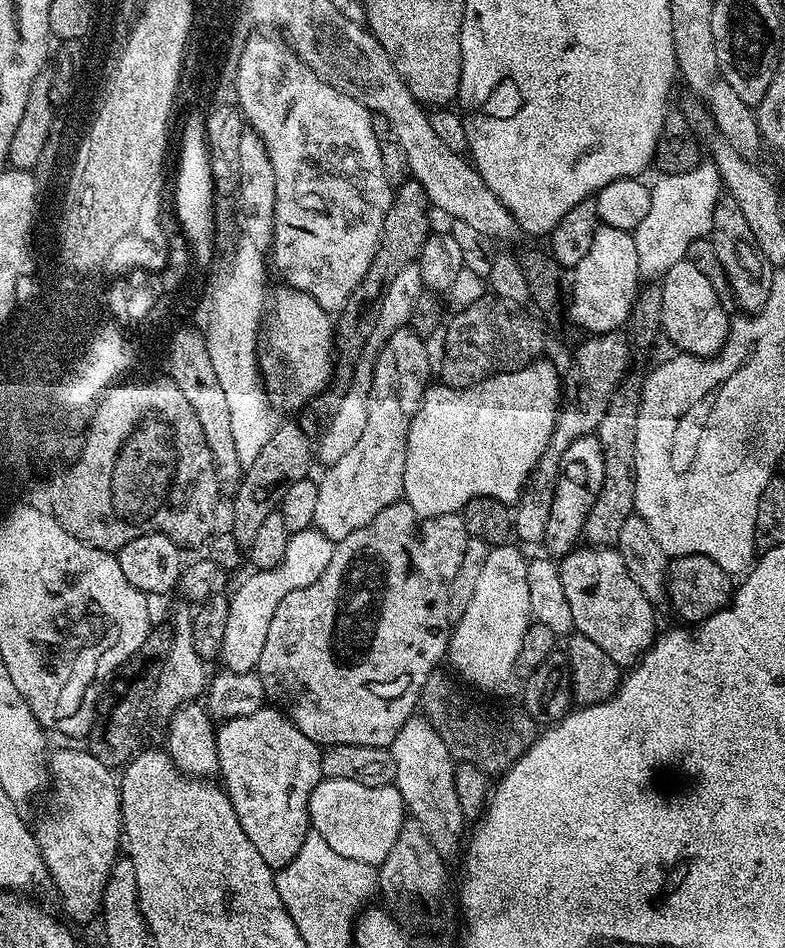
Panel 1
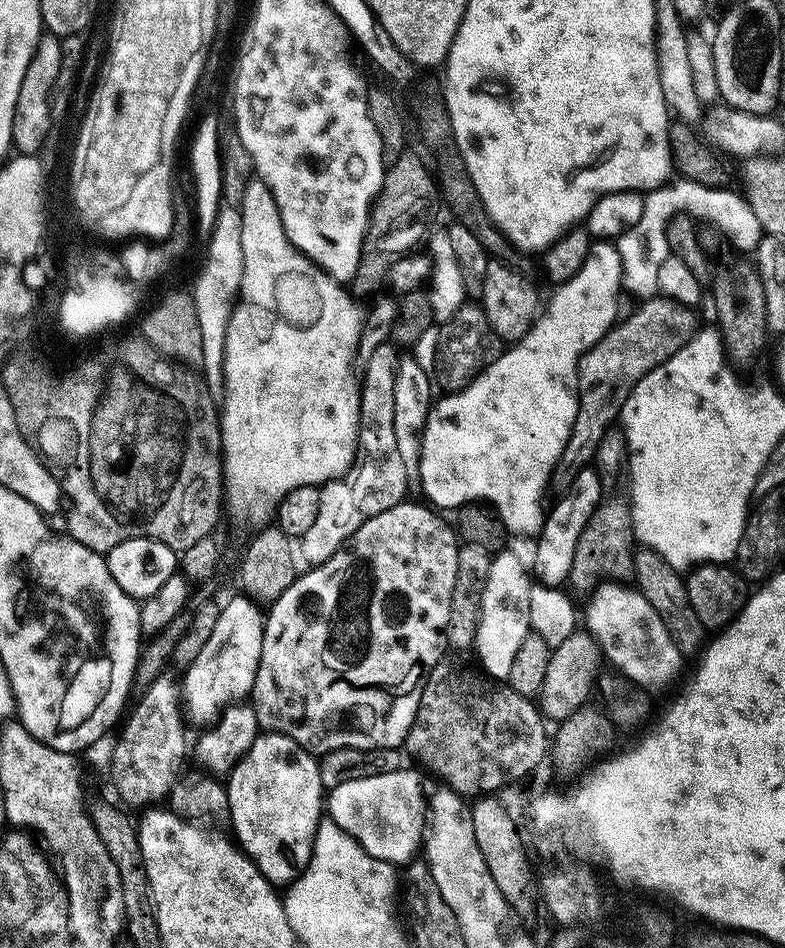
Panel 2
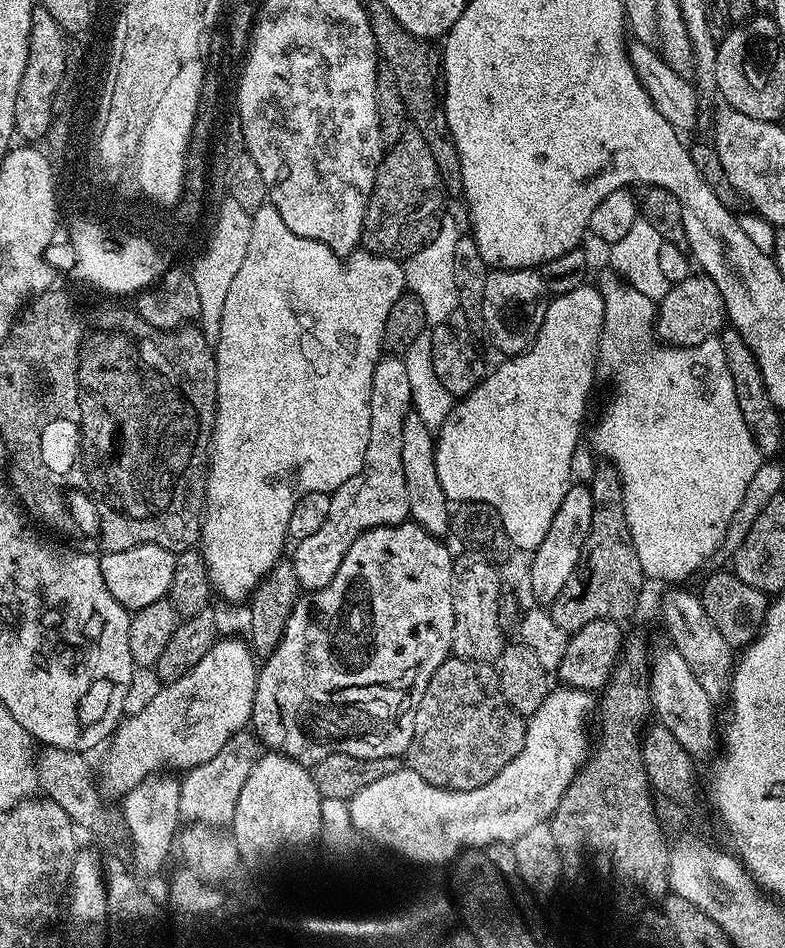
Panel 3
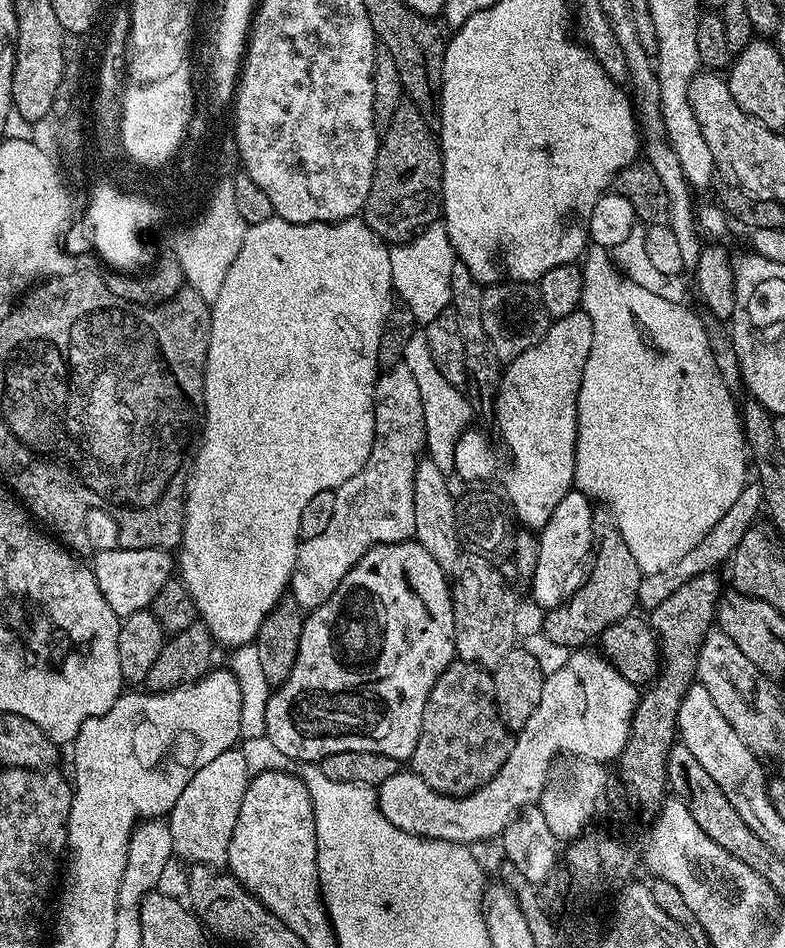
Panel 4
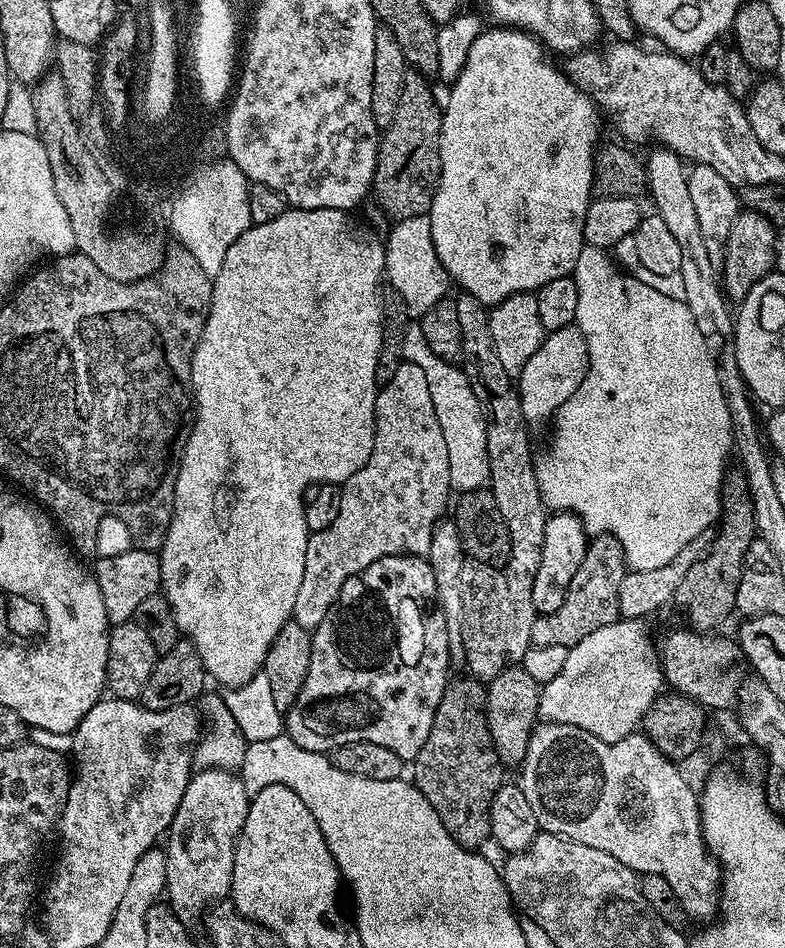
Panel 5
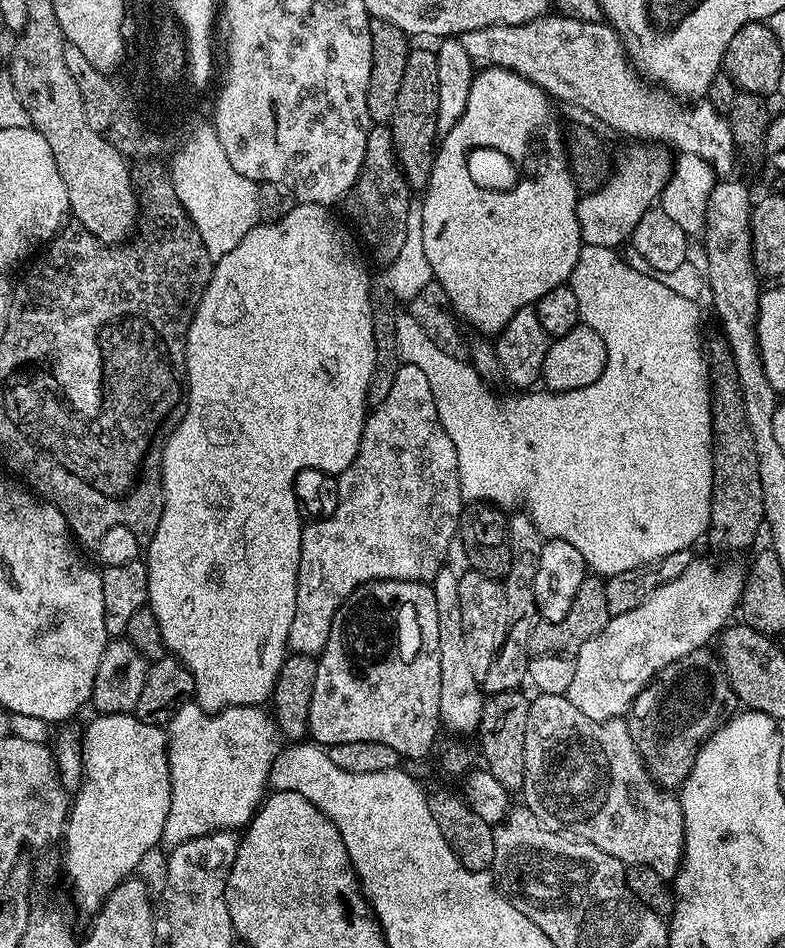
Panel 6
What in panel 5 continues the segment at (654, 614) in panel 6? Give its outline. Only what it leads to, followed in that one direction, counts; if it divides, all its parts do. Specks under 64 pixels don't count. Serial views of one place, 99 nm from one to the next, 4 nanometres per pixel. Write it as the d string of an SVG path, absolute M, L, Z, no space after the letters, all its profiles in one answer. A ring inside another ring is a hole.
M621 618L570 648L561 672L540 688L540 716L554 724L578 726L611 744L637 731L665 683L657 641L645 624L643 619Z

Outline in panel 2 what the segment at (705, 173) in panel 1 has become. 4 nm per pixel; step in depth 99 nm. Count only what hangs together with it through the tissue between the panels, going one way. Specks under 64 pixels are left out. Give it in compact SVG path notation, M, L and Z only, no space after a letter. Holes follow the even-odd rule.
M677 179L647 193L642 206L642 219L630 226L626 234L616 237L614 243L622 258L623 289L638 297L638 300L651 299L659 293L658 271L662 262L670 255L668 247L668 221L681 214L697 221L712 219L716 224L728 224L728 236L748 254L755 253L762 235L758 218L752 205L743 195L731 192L731 187L711 188L693 180Z

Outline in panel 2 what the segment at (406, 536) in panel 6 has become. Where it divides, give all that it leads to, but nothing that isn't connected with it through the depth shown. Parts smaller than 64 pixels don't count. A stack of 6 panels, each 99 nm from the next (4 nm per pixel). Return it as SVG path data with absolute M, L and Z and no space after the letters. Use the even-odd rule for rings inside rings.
M387 342L378 346L374 354L363 363L362 385L360 389L360 447L358 459L349 472L339 476L337 480L330 480L320 488L320 503L318 514L310 530L299 537L298 552L305 565L315 566L326 562L338 551L339 548L350 539L354 530L362 526L374 514L382 514L382 510L390 510L390 506L405 503L410 487L410 481L406 474L406 466L402 463L402 457L398 451L398 441L394 438L394 380L396 378L396 361L398 359L397 345Z

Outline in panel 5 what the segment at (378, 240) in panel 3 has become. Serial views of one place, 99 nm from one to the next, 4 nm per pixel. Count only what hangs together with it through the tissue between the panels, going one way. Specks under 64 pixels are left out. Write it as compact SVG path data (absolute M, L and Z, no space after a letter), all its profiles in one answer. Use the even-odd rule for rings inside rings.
M409 70L402 82L402 98L390 126L383 129L376 150L376 169L371 191L386 215L393 221L427 216L432 209L436 187L440 181L440 117L441 105L428 85L429 77Z

